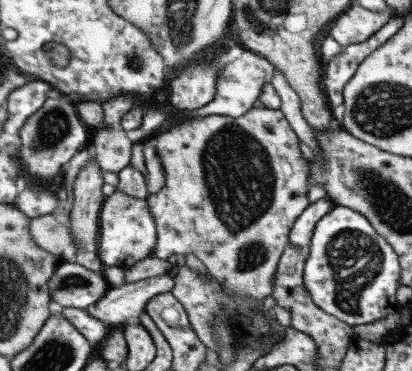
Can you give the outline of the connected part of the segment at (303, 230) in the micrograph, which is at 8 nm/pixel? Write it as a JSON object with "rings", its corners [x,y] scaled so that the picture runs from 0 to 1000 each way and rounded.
{"rings":[[[779,534],[748,550],[745,561],[726,574],[726,582],[711,596],[701,625],[701,660],[721,668],[743,666],[752,660],[755,631],[765,601],[794,569],[808,558],[811,550],[799,534]]]}

